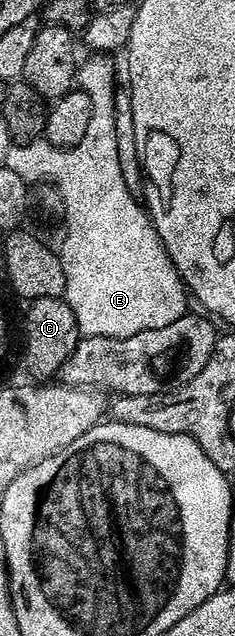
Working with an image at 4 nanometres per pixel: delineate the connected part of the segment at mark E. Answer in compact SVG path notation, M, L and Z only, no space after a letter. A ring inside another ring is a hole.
M93 54L90 55L90 60L80 65L77 70L77 79L76 83L79 85L79 88L87 94L87 98L90 99L90 106L92 113L90 114L90 121L87 125L87 132L82 138L82 141L75 145L73 148L66 148L64 150L58 151L50 164L37 164L33 168L33 172L35 177L37 178L51 178L53 184L56 185L56 188L59 194L62 196L63 206L65 207L65 211L63 213L63 220L65 220L65 241L62 242L61 248L59 247L59 255L61 258L61 265L63 266L63 274L67 278L67 286L65 287L64 300L71 306L71 310L75 314L75 322L77 323L77 331L81 336L130 336L131 334L139 334L143 330L155 330L159 326L171 326L171 322L175 322L179 317L186 315L187 308L185 308L185 296L187 297L187 289L181 279L181 273L174 268L173 263L169 260L169 255L165 253L165 247L161 245L161 239L157 237L157 231L153 229L153 222L149 219L148 211L142 206L142 203L138 200L138 197L133 196L131 194L131 190L127 190L127 182L123 182L123 174L119 170L119 153L115 146L115 94L119 90L119 84L117 84L117 72L113 69L113 59L114 57L109 54Z

